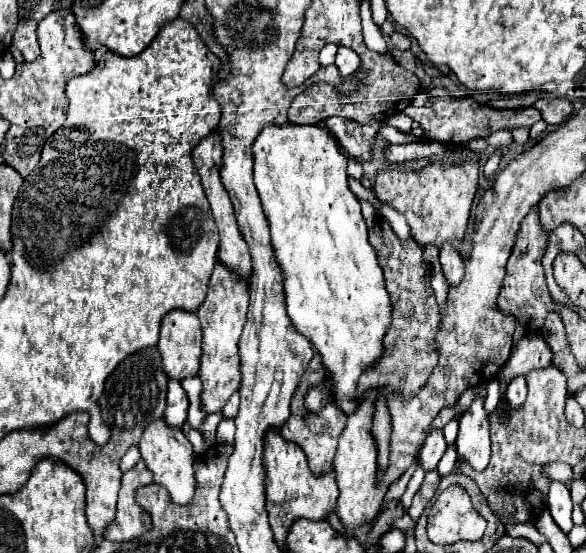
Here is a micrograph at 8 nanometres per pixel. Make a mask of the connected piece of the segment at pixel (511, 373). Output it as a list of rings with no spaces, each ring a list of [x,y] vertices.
[[[529,333],[523,339],[519,339],[513,345],[513,353],[511,359],[505,363],[505,367],[499,371],[499,393],[501,393],[501,401],[499,405],[505,401],[505,387],[509,385],[509,381],[517,375],[527,375],[533,369],[541,369],[551,365],[551,349],[547,347],[545,339],[539,333]]]

